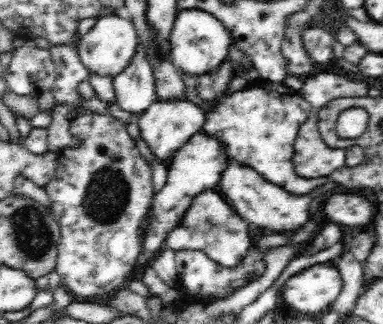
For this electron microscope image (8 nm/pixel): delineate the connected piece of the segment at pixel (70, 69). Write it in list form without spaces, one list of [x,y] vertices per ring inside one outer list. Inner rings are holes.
[[[57,45],[51,46],[48,50],[51,53],[51,58],[56,72],[54,85],[52,87],[55,103],[59,105],[67,104],[68,106],[79,108],[80,115],[71,120],[69,123],[69,131],[79,141],[81,141],[80,145],[76,148],[67,147],[59,152],[58,169],[55,178],[44,187],[51,201],[53,213],[56,215],[57,221],[59,221],[59,224],[61,225],[61,238],[59,241],[59,252],[55,270],[61,277],[60,282],[64,285],[66,291],[68,291],[73,299],[76,299],[80,302],[99,303],[100,301],[109,299],[112,294],[116,293],[116,291],[123,289],[128,280],[131,278],[136,259],[138,255],[140,255],[140,223],[142,223],[142,219],[144,219],[144,216],[146,213],[148,213],[148,207],[150,207],[150,203],[153,202],[154,197],[154,189],[152,189],[152,170],[150,169],[150,164],[148,164],[146,159],[144,159],[142,154],[140,154],[137,142],[130,137],[127,126],[124,126],[120,120],[114,118],[114,116],[109,113],[98,114],[96,112],[93,113],[83,109],[82,105],[80,104],[82,96],[78,92],[78,85],[80,82],[88,80],[90,71],[79,58],[76,49],[72,48],[72,46]]]

